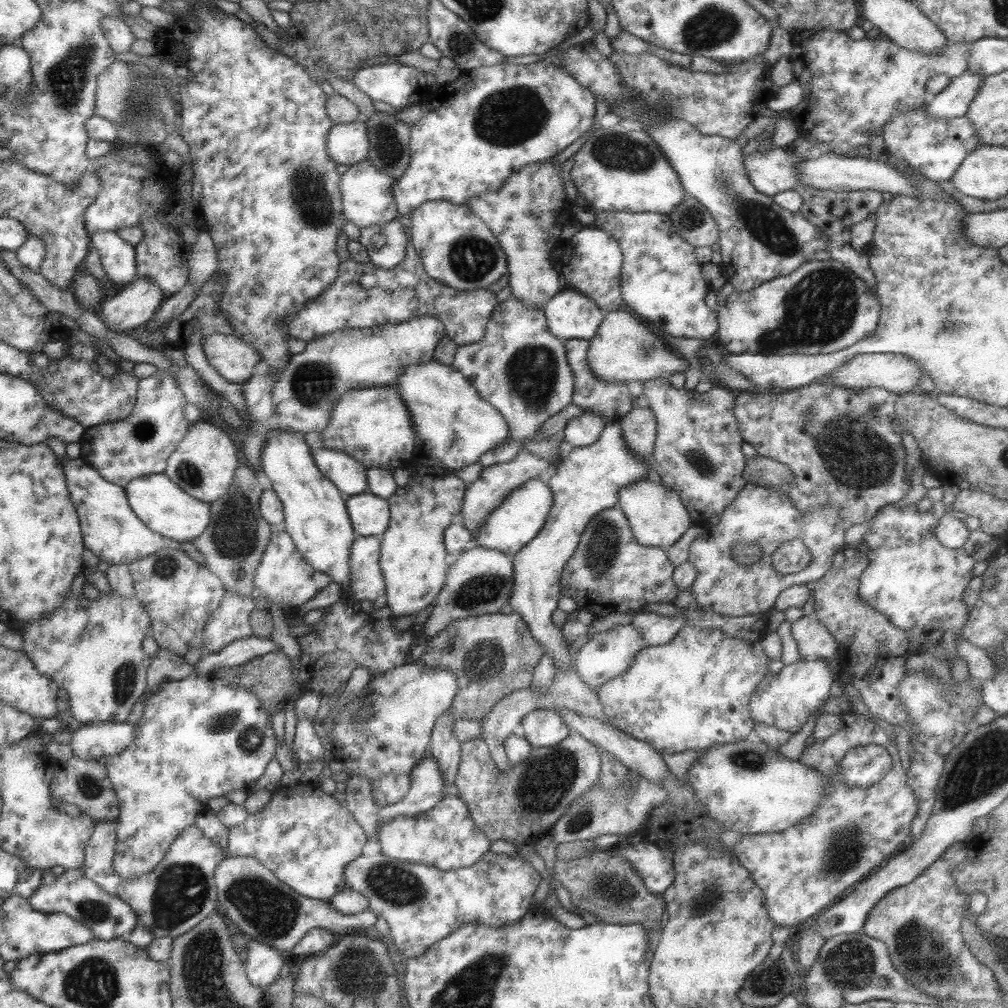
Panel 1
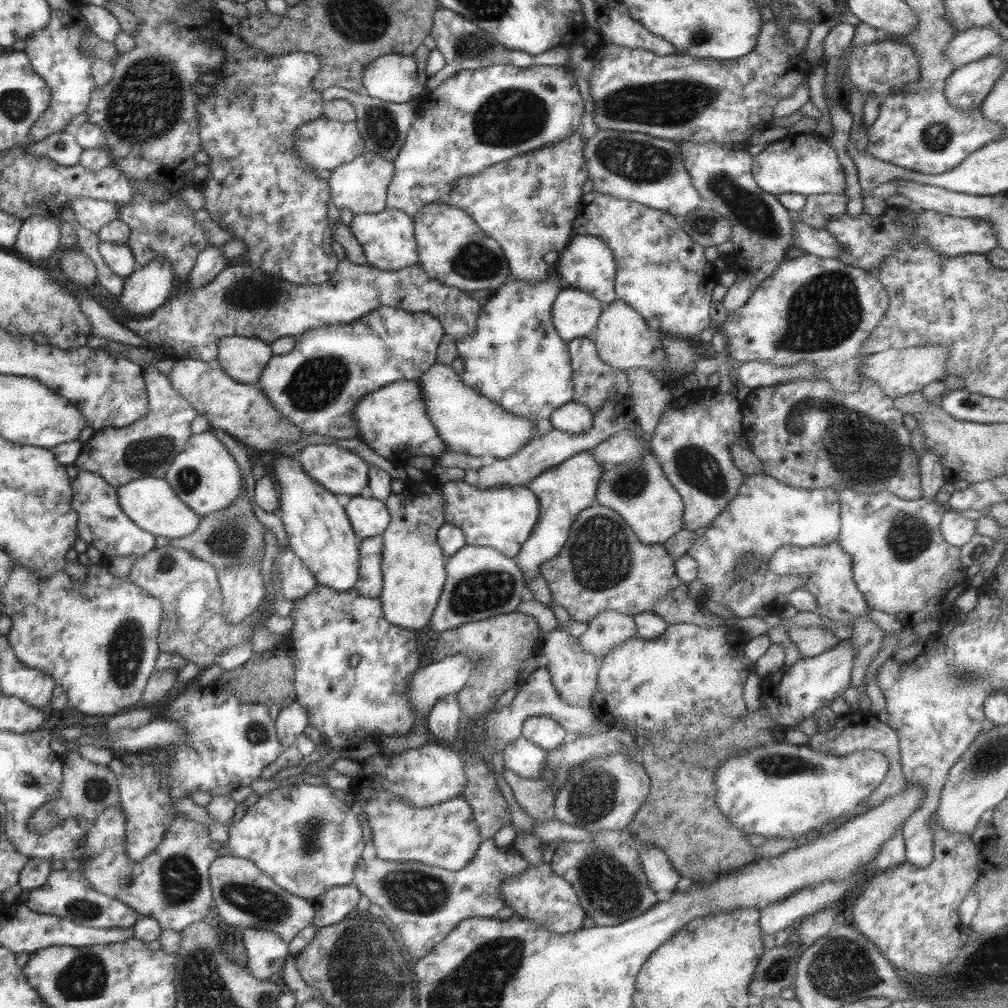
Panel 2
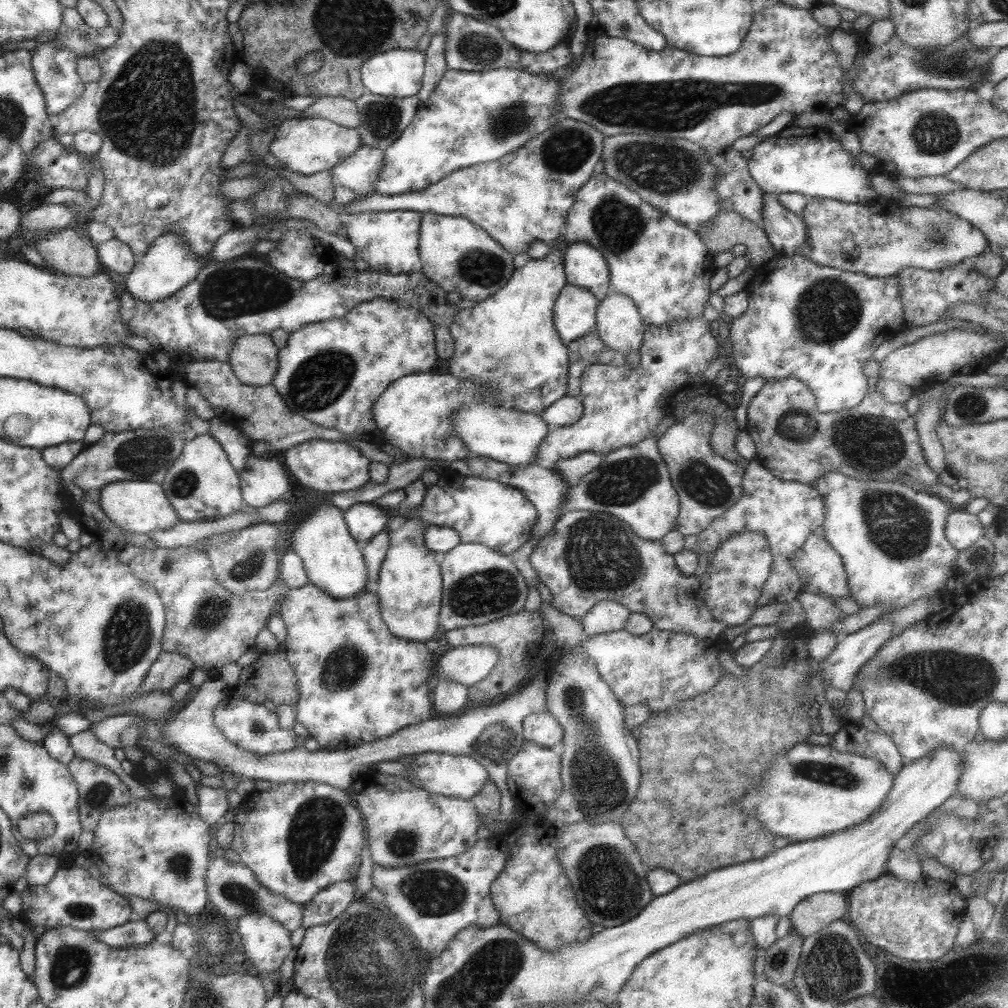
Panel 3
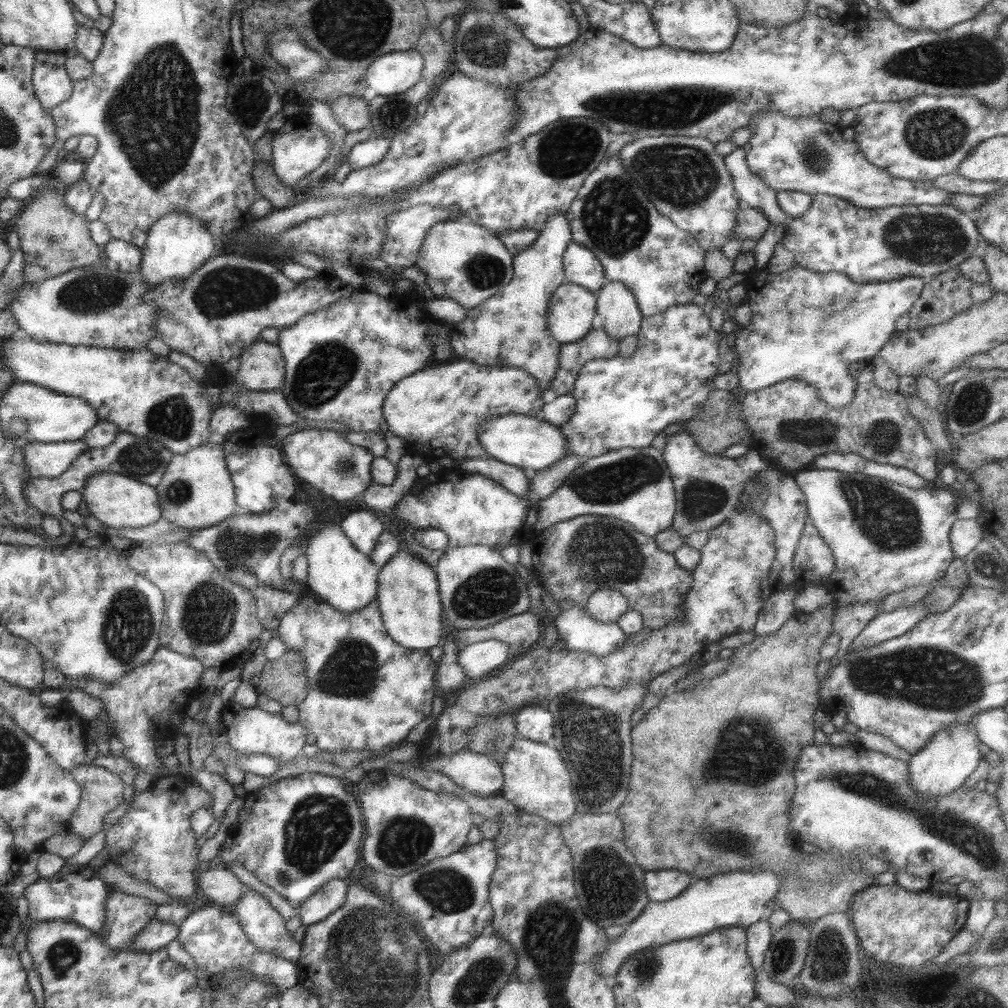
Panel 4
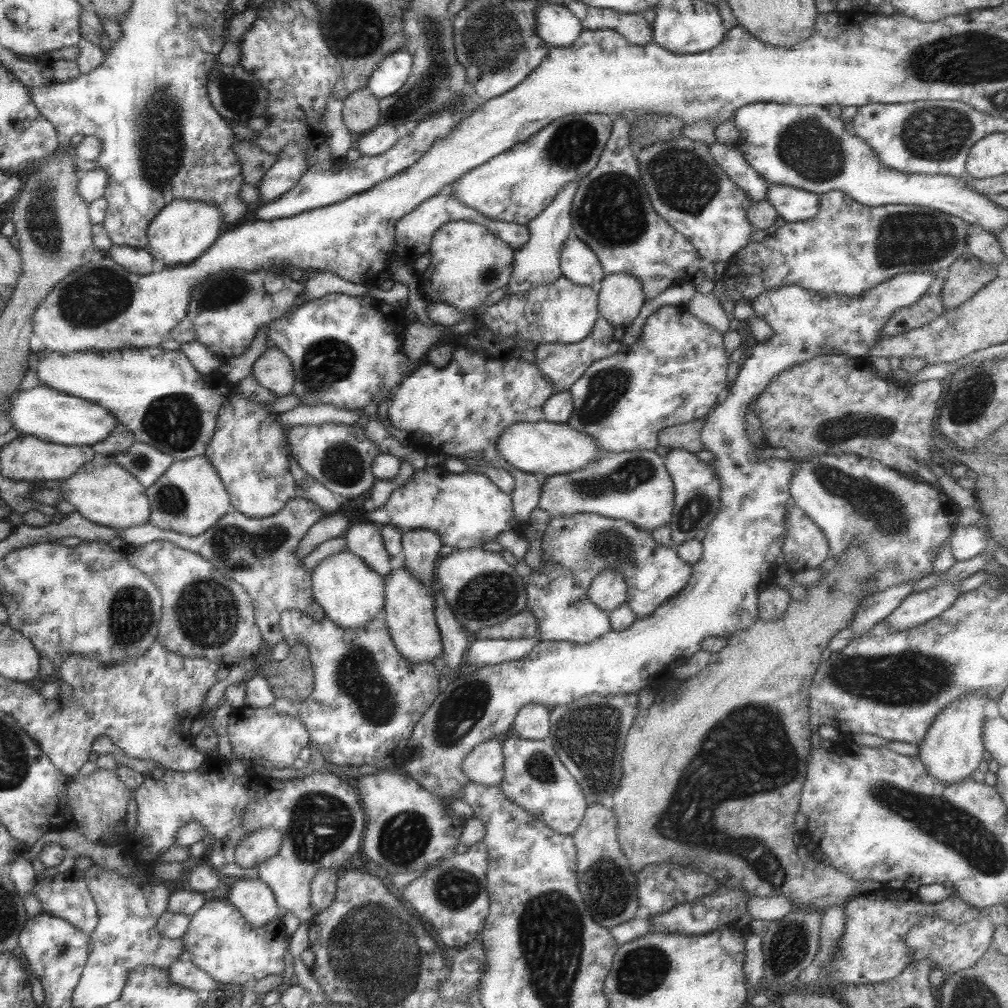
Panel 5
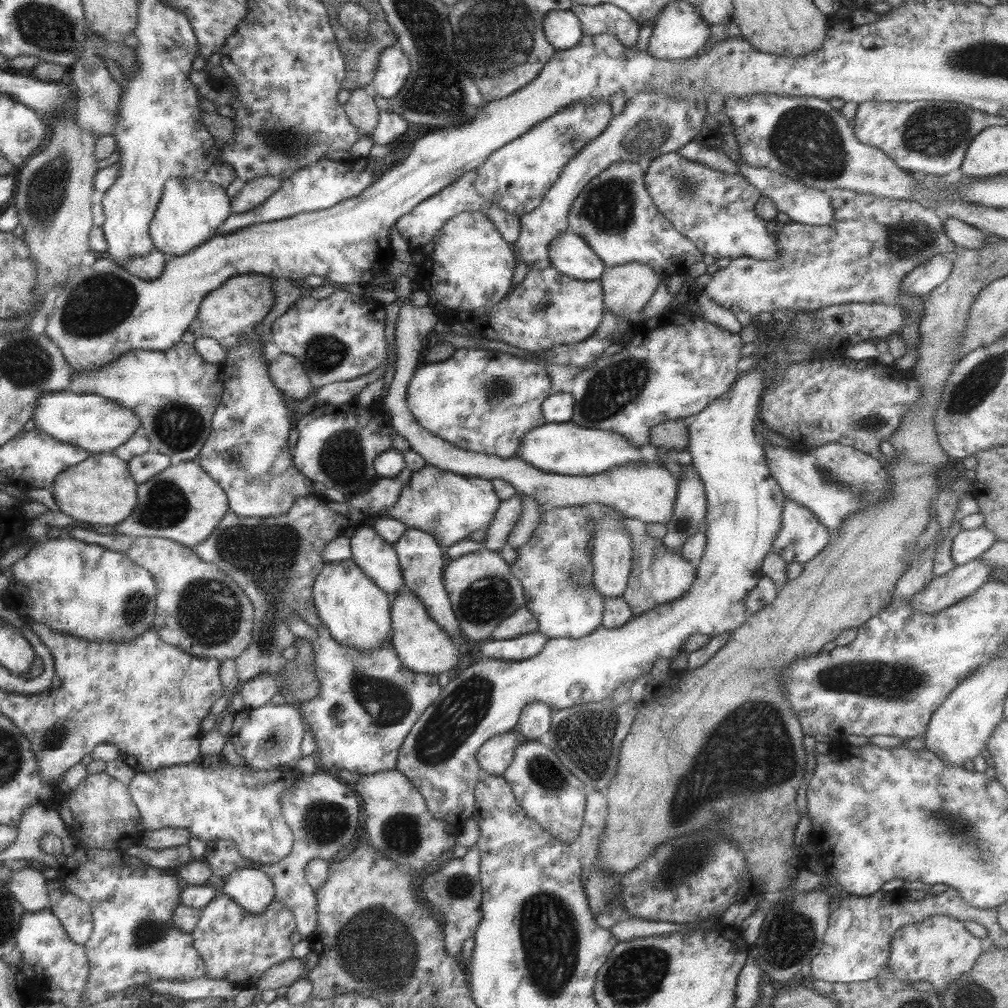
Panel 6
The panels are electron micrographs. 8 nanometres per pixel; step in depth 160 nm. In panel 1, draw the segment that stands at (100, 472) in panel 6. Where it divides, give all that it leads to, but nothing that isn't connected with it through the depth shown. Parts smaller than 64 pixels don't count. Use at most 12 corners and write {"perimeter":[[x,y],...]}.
{"perimeter":[[167,476],[131,480],[129,508],[151,532],[188,542],[210,523],[206,502]]}

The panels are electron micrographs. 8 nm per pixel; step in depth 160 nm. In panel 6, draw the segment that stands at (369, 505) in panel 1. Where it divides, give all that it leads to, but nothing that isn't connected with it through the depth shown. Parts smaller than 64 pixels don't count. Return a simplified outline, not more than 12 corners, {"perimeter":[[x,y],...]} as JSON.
{"perimeter":[[367,525],[349,538],[349,560],[390,597],[402,576],[392,545]]}

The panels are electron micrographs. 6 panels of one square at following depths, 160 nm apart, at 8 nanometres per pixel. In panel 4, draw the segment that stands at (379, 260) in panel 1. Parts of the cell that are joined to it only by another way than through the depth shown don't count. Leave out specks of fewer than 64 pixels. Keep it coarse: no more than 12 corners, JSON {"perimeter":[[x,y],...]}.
{"perimeter":[[414,205],[385,218],[378,252],[391,273],[416,265],[433,224],[453,221],[455,207]]}

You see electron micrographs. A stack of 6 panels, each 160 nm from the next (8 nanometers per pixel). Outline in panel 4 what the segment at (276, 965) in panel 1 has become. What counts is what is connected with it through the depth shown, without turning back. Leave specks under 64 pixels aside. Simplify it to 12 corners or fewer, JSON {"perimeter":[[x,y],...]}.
{"perimeter":[[258,892],[234,904],[259,951],[297,962],[300,943]]}

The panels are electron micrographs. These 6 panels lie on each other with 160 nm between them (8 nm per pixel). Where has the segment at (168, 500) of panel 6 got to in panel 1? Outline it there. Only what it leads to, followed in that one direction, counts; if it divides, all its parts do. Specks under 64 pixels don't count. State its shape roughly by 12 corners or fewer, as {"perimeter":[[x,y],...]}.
{"perimeter":[[190,423],[163,474],[209,504],[239,452],[224,431]]}

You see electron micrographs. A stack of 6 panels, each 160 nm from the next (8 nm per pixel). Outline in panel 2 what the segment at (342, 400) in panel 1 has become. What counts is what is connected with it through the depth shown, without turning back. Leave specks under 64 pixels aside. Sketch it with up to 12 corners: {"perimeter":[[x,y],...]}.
{"perimeter":[[418,378],[364,394],[357,438],[398,464],[441,455]]}

